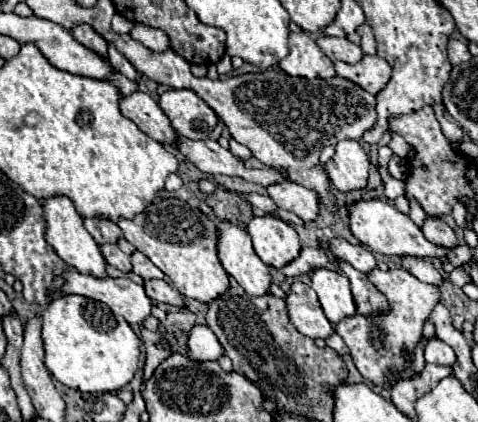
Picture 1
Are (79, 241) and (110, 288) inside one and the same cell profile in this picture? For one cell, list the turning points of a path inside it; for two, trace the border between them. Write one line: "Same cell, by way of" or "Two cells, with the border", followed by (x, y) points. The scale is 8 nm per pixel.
Two cells, with the border (69, 268), (76, 269), (76, 271), (86, 275), (92, 275), (92, 277), (98, 277), (98, 279), (105, 279), (107, 276)

